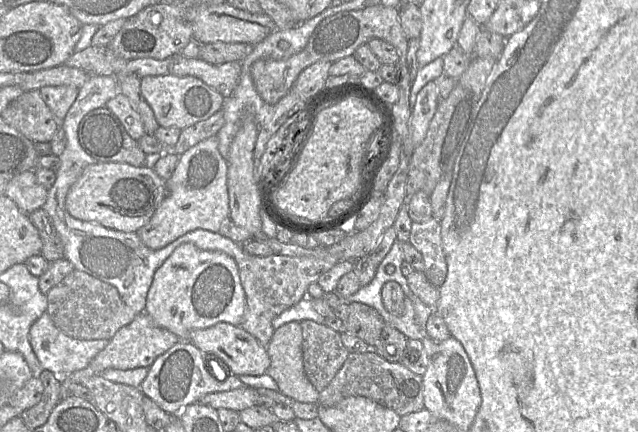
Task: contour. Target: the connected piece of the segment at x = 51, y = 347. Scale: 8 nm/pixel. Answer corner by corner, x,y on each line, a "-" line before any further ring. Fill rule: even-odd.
47,311
31,326
29,339
42,368
50,370
59,377
85,369
109,342
109,340
81,340
72,338
54,324

